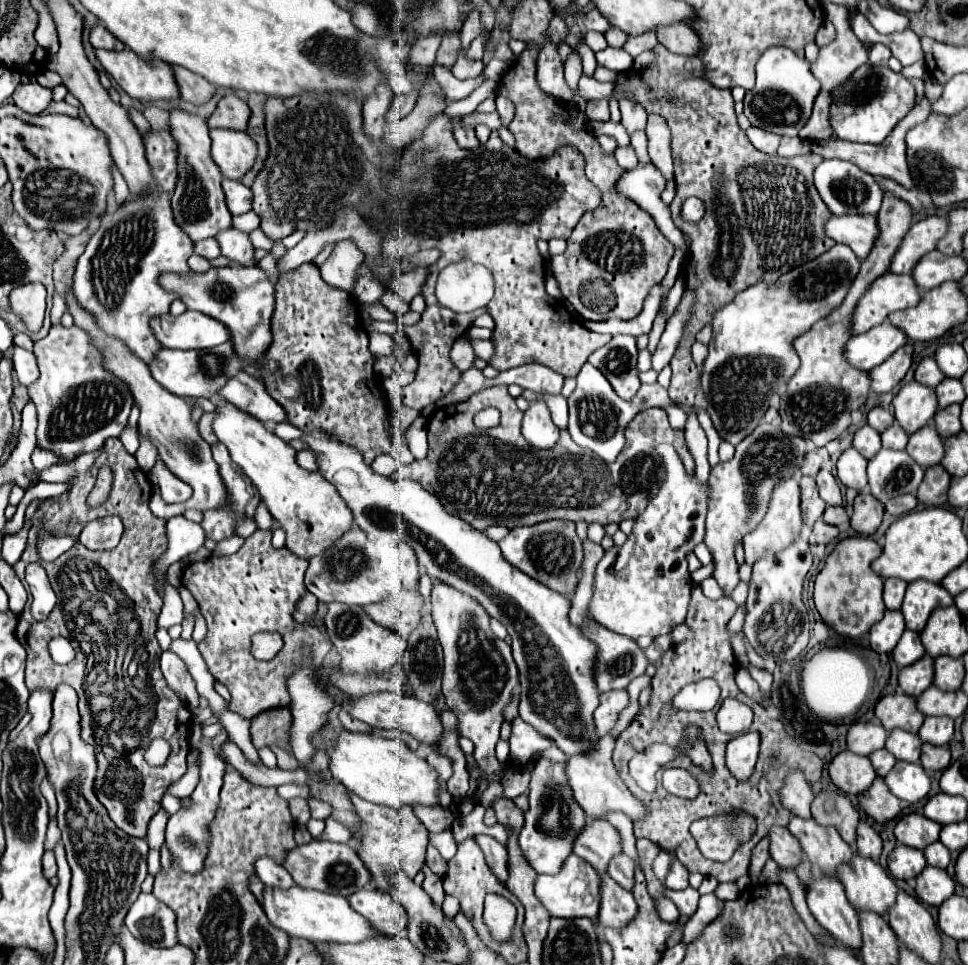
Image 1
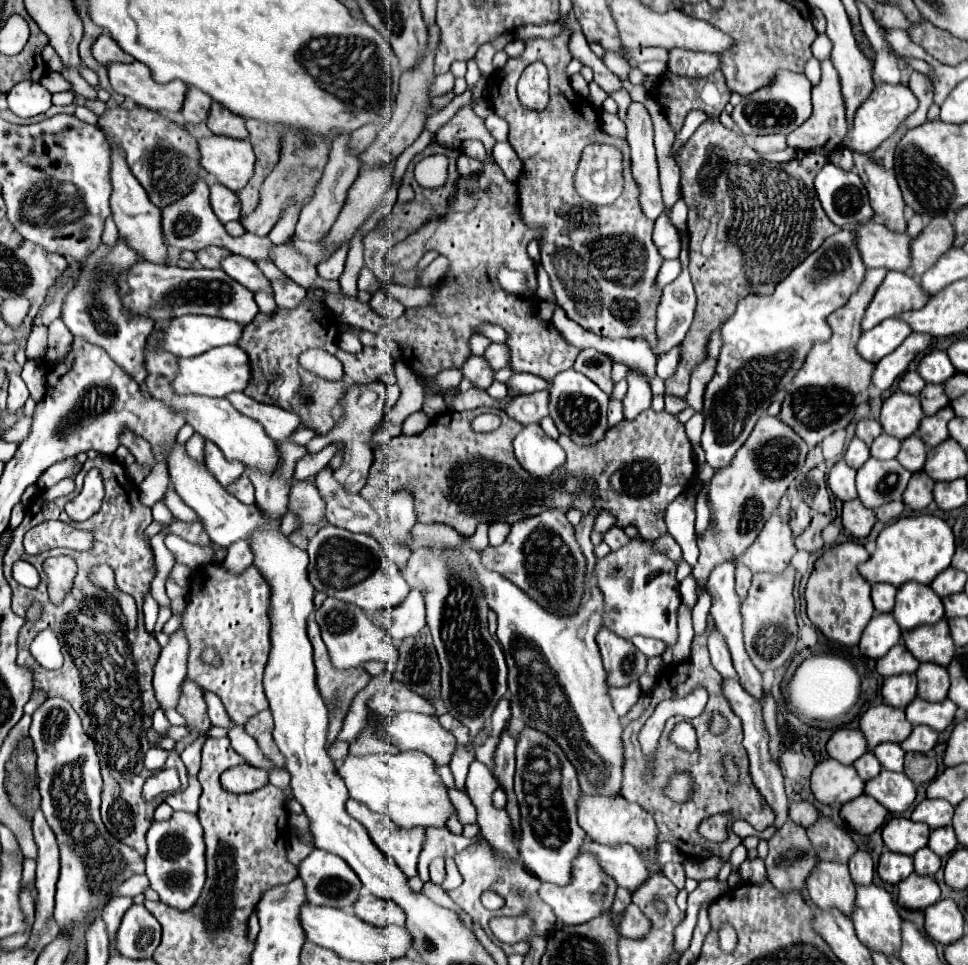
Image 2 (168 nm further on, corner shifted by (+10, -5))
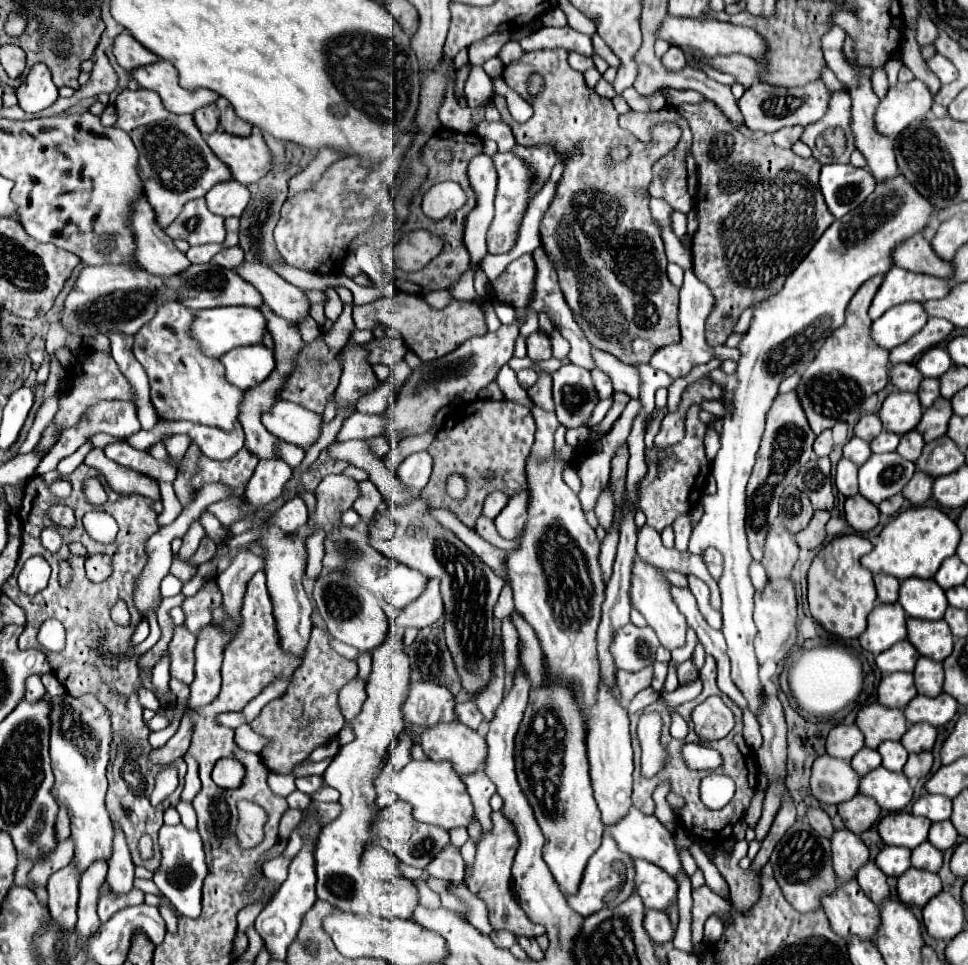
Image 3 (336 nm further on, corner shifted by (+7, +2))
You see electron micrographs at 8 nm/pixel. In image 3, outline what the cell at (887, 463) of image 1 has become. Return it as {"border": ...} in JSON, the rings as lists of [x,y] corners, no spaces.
{"border":[[[893,453],[871,455],[859,467],[859,493],[871,503],[881,501],[901,493],[907,481],[913,477],[915,465]]]}

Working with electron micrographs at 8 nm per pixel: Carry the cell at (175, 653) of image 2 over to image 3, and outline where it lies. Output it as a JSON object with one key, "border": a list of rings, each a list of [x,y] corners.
{"border":[[[207,579],[203,587],[193,595],[187,597],[183,603],[183,611],[187,615],[185,625],[191,633],[199,633],[199,629],[207,623],[211,623],[211,611],[221,605],[221,591],[217,581]]]}

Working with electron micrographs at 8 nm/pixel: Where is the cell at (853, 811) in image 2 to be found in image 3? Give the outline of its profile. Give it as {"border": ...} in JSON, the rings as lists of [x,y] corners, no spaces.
{"border":[[[855,795],[851,801],[839,805],[839,817],[843,819],[845,827],[853,833],[867,831],[879,819],[879,805],[865,795]]]}

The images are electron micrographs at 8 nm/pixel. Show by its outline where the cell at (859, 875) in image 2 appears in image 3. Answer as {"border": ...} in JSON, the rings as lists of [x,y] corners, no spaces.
{"border":[[[869,861],[865,867],[859,869],[857,873],[857,883],[863,889],[863,893],[879,907],[883,901],[889,899],[889,885],[887,885],[887,875],[877,869],[873,861]]]}

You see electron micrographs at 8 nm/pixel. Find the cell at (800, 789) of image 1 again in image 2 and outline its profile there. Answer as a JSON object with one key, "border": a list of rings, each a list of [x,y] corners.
{"border":[[[800,800],[800,802],[790,802],[790,818],[792,822],[808,828],[810,824],[814,824],[818,820],[818,810],[806,802],[806,800]]]}

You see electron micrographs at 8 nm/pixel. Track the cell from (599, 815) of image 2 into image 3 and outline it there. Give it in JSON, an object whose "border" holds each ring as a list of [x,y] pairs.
{"border":[[[631,807],[631,811],[613,827],[607,827],[607,833],[617,841],[619,849],[631,855],[633,859],[643,859],[649,863],[655,863],[663,871],[667,871],[671,877],[677,877],[683,873],[683,865],[673,841],[673,835],[667,831],[667,827],[655,817],[655,815],[643,815],[639,809]]]}

